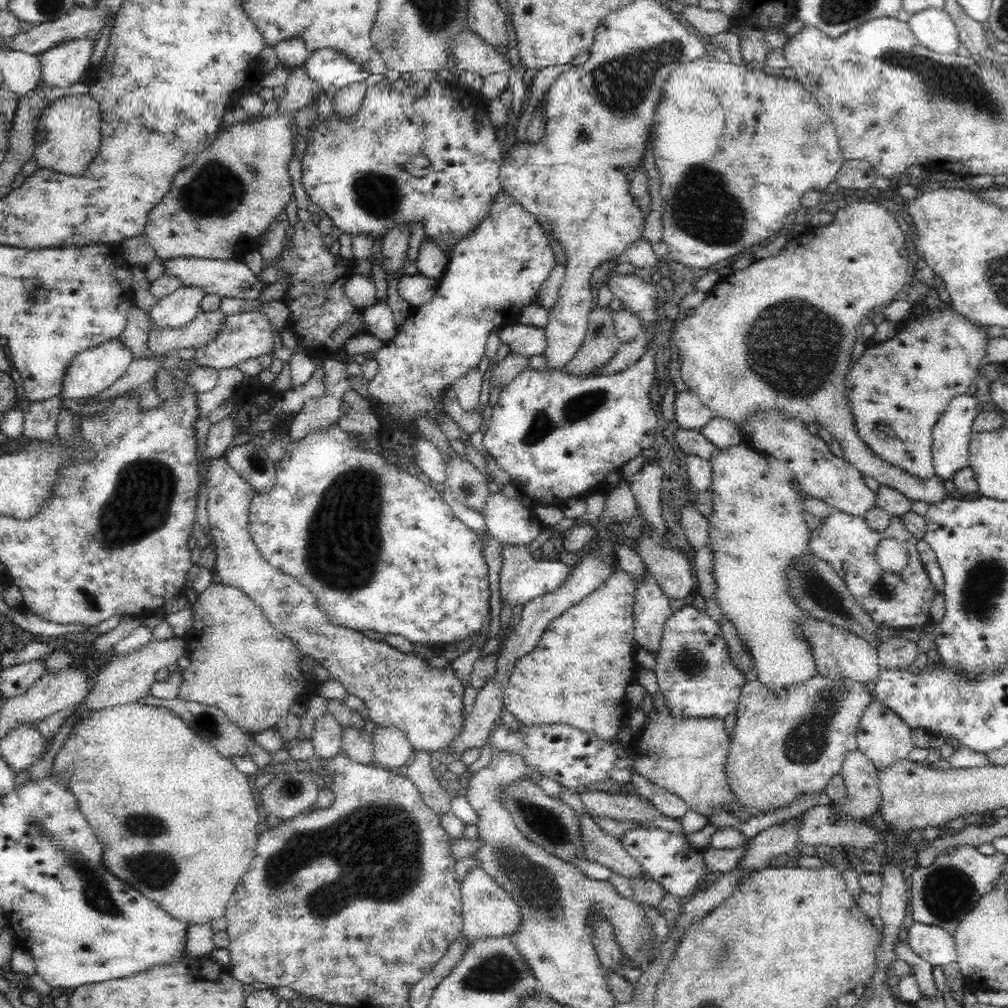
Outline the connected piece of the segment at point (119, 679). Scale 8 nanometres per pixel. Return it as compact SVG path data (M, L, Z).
M174 636L166 641L155 641L152 638L152 641L141 651L123 659L113 659L102 672L92 677L89 693L73 710L73 713L77 714L75 722L79 722L89 713L112 708L112 706L136 703L138 699L144 698L155 681L155 672L177 664L176 661L180 656L186 656L185 641L182 637Z

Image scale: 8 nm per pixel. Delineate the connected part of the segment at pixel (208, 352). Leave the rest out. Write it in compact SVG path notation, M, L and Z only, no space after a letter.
M260 311L229 314L222 319L215 335L196 349L195 360L200 367L226 370L226 368L234 368L240 362L246 362L250 358L256 360L259 356L271 354L277 346L275 341L276 335L270 324L263 321Z

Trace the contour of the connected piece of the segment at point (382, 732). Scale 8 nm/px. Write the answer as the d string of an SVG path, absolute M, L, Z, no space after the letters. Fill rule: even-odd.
M377 728L373 737L376 764L386 770L404 772L415 752L405 735L395 728Z

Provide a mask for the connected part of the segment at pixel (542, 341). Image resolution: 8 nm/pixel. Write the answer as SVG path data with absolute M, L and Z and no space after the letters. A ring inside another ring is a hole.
M520 322L507 324L497 330L501 340L510 346L511 351L527 357L544 356L548 337L544 327L526 326Z

